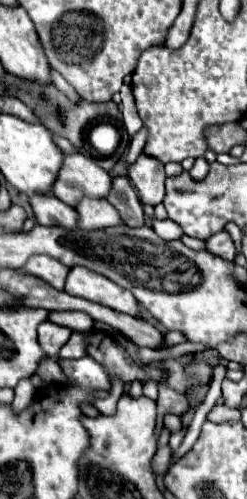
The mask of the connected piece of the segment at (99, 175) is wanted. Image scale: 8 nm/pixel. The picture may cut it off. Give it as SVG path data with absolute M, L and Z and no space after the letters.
M65 155L65 163L53 187L53 195L71 207L77 207L79 199L85 195L105 199L111 191L111 179L113 177L105 169L101 169L85 155Z

